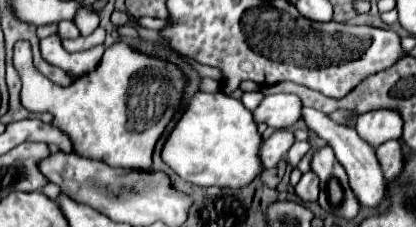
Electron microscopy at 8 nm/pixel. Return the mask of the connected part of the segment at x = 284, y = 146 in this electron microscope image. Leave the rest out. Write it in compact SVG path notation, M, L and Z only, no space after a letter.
M280 129L280 131L274 131L270 137L264 137L258 151L262 165L266 169L276 167L276 163L288 153L292 143L294 143L294 135L288 129Z

